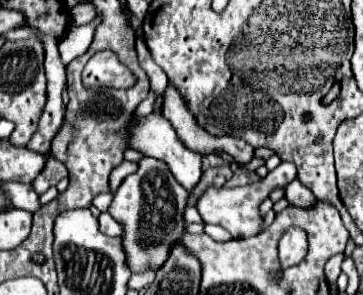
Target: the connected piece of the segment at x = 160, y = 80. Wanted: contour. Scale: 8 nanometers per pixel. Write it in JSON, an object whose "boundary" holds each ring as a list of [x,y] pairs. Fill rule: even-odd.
{"boundary":[[[143,36],[136,37],[135,49],[138,54],[139,64],[147,73],[150,80],[150,88],[156,93],[155,112],[161,113],[163,102],[162,93],[168,85],[165,72],[153,61]]]}

